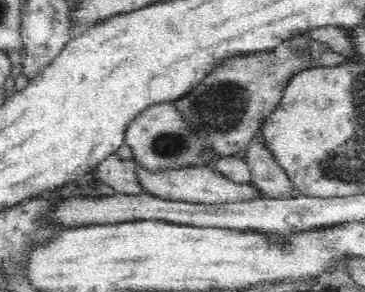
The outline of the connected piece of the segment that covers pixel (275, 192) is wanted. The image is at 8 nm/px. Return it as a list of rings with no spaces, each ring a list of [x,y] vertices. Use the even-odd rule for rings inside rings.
[[[261,129],[247,148],[244,158],[250,167],[251,182],[268,198],[294,198],[294,187],[288,174],[276,163],[276,157],[261,138]]]

